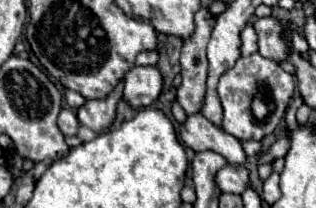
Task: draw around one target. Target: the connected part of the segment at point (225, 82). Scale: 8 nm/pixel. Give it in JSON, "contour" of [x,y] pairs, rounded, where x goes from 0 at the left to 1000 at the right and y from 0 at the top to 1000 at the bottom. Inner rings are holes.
{"contour":[[[823,255],[759,274],[747,293],[747,313],[734,332],[722,332],[722,351],[709,351],[696,370],[696,389],[690,389],[690,457],[696,457],[696,495],[703,495],[703,534],[709,534],[709,572],[703,572],[709,630],[734,639],[759,678],[785,678],[785,668],[823,678],[835,649],[854,649],[880,611],[880,591],[892,582],[892,563],[899,563],[905,524],[911,524],[911,495],[918,495],[918,476],[930,457],[930,418],[937,418],[930,361],[905,351],[861,284],[842,284]],[[829,428],[842,428],[848,466],[861,476],[861,534],[842,563],[842,582],[810,582],[804,553],[797,553],[797,582],[791,582],[791,543],[797,543],[791,457],[804,466],[810,438],[829,438]]]}

